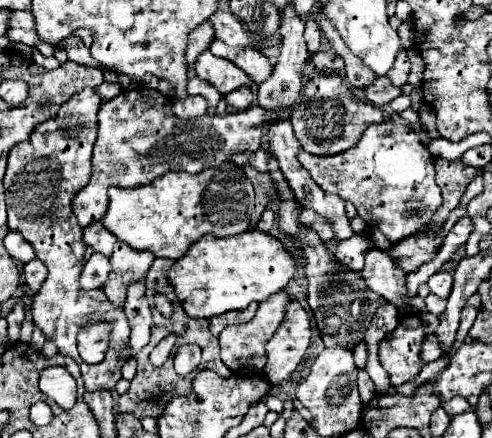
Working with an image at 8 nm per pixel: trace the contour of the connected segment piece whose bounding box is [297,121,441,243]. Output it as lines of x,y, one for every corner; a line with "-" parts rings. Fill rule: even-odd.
387,121
369,125
363,133
363,139
351,151
331,157
315,157
307,151
301,151
297,161
309,171
313,181
323,191
335,193
353,203
361,219
367,225
375,225
379,231
383,231
391,243
397,243
407,235
415,235
415,231
431,223
441,203
441,191
435,183
433,157
409,125

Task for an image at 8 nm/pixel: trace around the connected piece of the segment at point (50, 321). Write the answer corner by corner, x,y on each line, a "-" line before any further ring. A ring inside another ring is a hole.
83,89
75,93
67,103
73,111
67,117
49,119
33,129
27,141
17,143
9,151
9,165
3,177
5,185
5,199
7,199
7,227
9,231
21,233
25,241
29,241
37,253
37,257
47,265
49,273
43,287
35,293
31,315
33,323
43,329
45,337
55,341
59,353
73,357
83,373
85,389
113,389
121,379
121,367
131,357
129,353
129,325
119,321
113,331
113,339
109,345
109,353
99,365
87,365
77,355
75,337
79,329
91,321
95,313
107,313
119,309
113,305
103,289
85,291
81,289
79,277
85,267
85,243
83,243
83,229
79,227
73,211
71,201
79,189
89,183
91,177
91,151
97,139
97,109
103,105
103,99
95,93
95,89
-
37,233
41,239
37,241

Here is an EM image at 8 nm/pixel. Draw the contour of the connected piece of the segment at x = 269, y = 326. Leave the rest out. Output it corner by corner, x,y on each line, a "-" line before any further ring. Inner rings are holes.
283,291
271,295
269,299
265,299
261,305
259,305
259,311
257,315
249,321
249,323
243,323
243,325
237,325
237,327
227,327
223,329
223,333
219,335
219,345
221,345
221,359
223,363
237,375
247,375
247,377
253,377
253,375
259,375
267,363
267,353
265,353
265,345
267,341
273,337
273,333
277,331
277,327
281,325
283,321
283,315
285,315
285,305
289,303
289,295
285,295

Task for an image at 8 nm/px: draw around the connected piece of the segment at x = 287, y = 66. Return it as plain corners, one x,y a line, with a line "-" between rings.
287,5
283,9
281,27
279,27
279,35
281,35
279,61
273,67
271,77
259,85
259,93
257,93
259,105
263,109
273,109
273,111
287,109
287,107
293,107
299,101
299,95
303,91
303,69
305,69
307,57
309,57
309,51
307,51
307,45
305,45
305,39
303,39
303,31
305,31
305,21
295,13
293,5

